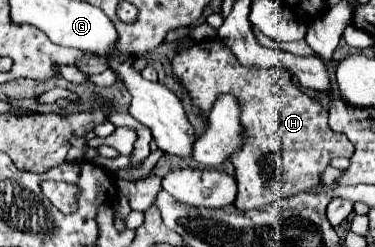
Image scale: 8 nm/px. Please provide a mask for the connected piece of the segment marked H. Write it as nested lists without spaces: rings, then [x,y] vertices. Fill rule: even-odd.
[[[205,38],[197,42],[193,48],[189,48],[187,52],[177,54],[171,62],[171,68],[173,68],[173,76],[183,84],[183,88],[187,90],[191,98],[191,104],[199,108],[203,118],[207,116],[207,112],[211,110],[219,94],[233,94],[241,106],[241,126],[243,126],[245,140],[241,148],[229,156],[231,164],[235,166],[235,178],[237,178],[237,188],[239,188],[235,206],[239,210],[263,208],[281,198],[289,198],[299,192],[317,188],[321,186],[319,176],[329,166],[331,158],[353,156],[353,144],[347,140],[347,136],[335,134],[327,126],[329,112],[317,100],[301,92],[299,86],[295,86],[293,76],[283,68],[263,68],[263,70],[247,68],[239,64],[239,60],[231,56],[231,50],[215,38]]]

